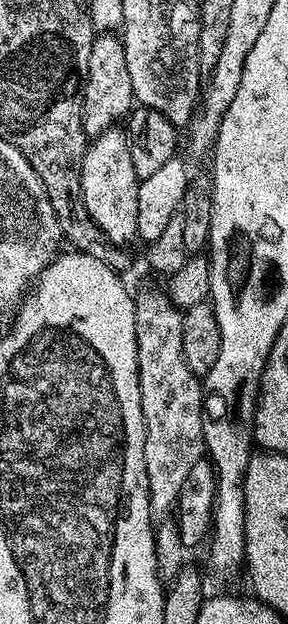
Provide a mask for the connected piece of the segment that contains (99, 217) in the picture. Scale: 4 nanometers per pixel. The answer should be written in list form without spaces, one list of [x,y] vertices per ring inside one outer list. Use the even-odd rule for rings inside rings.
[[[110,127],[89,143],[84,151],[80,171],[82,198],[90,218],[112,244],[128,246],[131,240],[137,239],[140,181],[140,175],[134,170],[134,162],[130,158],[128,133],[123,127]]]

